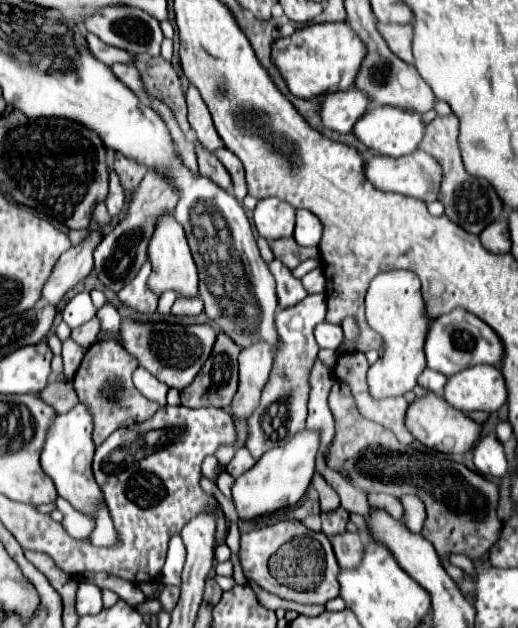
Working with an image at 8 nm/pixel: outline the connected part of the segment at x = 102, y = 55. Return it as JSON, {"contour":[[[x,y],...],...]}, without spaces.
{"contour":[[[86,34],[86,42],[88,42],[88,48],[90,48],[90,54],[92,54],[96,60],[108,64],[108,66],[114,64],[114,62],[132,62],[132,54],[104,44],[98,36]]]}

